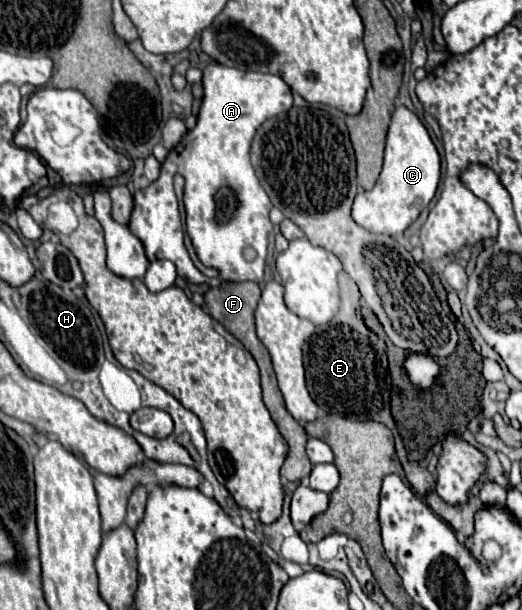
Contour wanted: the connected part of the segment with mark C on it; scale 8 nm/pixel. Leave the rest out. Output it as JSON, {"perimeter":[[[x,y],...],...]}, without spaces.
{"perimeter":[[[404,105],[396,107],[388,129],[382,173],[370,191],[360,191],[352,205],[352,219],[370,233],[398,235],[406,231],[432,201],[440,181],[440,155],[420,119]]]}

